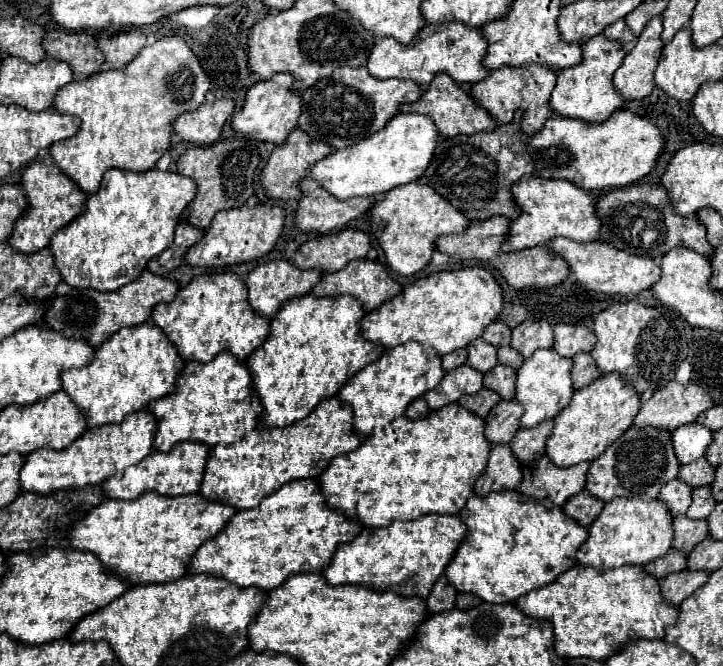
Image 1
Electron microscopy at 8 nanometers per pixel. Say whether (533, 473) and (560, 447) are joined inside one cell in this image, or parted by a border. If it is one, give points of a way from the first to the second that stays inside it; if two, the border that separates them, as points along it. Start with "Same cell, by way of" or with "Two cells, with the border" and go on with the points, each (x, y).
Two cells, with the border (545, 455), (555, 466), (561, 468), (568, 468), (581, 462), (590, 463)

